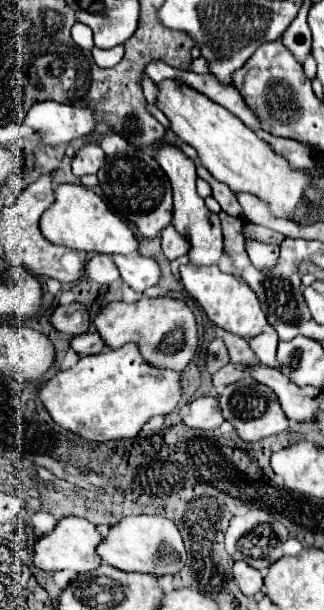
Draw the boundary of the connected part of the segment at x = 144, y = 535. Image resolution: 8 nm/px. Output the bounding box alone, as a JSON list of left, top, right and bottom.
[97,516,187,574]

